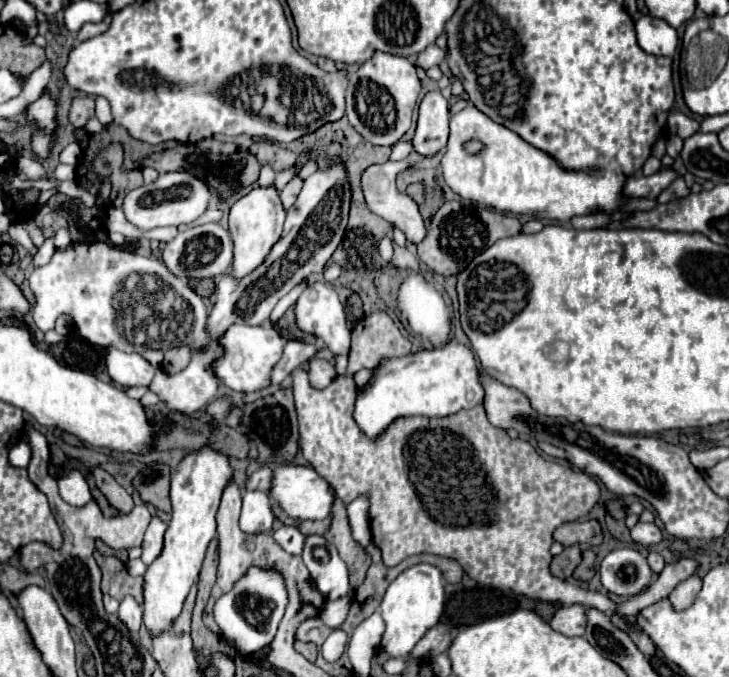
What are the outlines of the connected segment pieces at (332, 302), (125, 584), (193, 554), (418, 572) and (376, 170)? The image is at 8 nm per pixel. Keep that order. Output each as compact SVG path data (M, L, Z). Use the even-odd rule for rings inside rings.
M312 283L304 289L300 299L296 301L296 325L300 329L308 329L312 335L326 341L332 353L348 353L350 351L350 329L346 325L344 305L340 303L336 291L326 283Z
M96 553L96 563L102 569L102 593L122 601L126 595L132 595L138 603L142 603L142 577L132 577L124 563L118 557L104 557Z
M204 447L202 451L190 453L180 465L176 475L172 477L170 499L172 499L172 519L168 523L164 535L164 549L160 557L148 565L144 573L144 627L148 635L154 639L160 633L172 629L174 619L182 611L182 603L190 591L190 587L198 581L198 573L208 549L208 543L216 537L216 509L220 503L220 495L224 485L232 479L232 467L228 465L228 457Z
M414 565L402 571L386 589L386 595L380 605L386 631L382 635L382 647L390 657L406 657L414 645L438 625L444 611L444 579L440 569L434 565Z
M388 161L388 163L382 163L382 165L372 165L364 171L362 175L362 189L364 189L364 197L366 197L366 203L370 207L372 213L384 217L386 221L390 221L394 227L402 229L408 237L408 241L412 243L420 243L424 241L428 229L420 217L420 211L418 211L418 205L414 203L414 199L410 199L408 195L402 195L398 193L396 189L396 173L398 173L398 167L400 167L400 161Z

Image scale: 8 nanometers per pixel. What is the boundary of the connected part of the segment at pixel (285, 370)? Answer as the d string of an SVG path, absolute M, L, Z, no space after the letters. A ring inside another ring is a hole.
M290 339L284 347L282 359L276 363L276 369L272 369L272 381L270 385L280 385L296 367L310 361L316 355L316 347L298 339Z

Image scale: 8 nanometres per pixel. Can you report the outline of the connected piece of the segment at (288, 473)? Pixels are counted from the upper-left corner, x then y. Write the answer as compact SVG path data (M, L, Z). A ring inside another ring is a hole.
M280 465L272 471L272 485L268 495L278 501L278 505L294 519L326 519L334 499L328 487L330 485L326 479L322 479L310 465Z

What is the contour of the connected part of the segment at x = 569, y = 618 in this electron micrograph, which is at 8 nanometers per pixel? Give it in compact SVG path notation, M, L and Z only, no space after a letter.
M562 605L552 621L550 621L552 629L568 635L568 637L576 637L576 635L584 635L586 629L586 615L584 615L584 607L582 605Z

